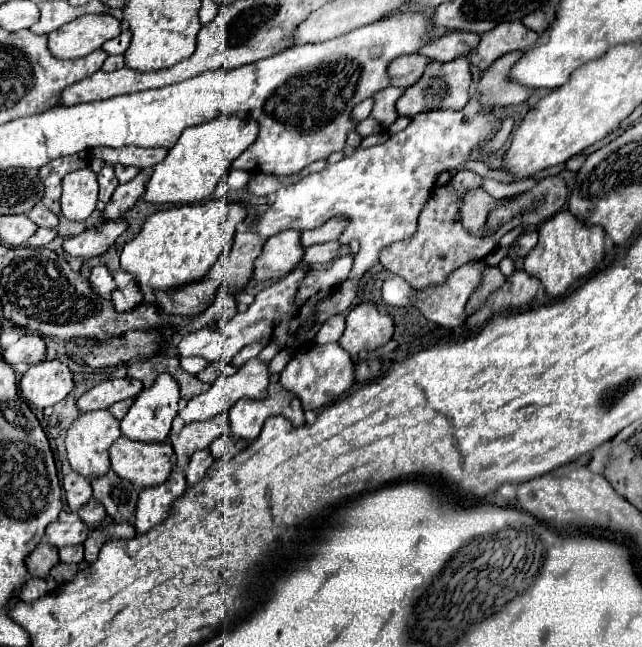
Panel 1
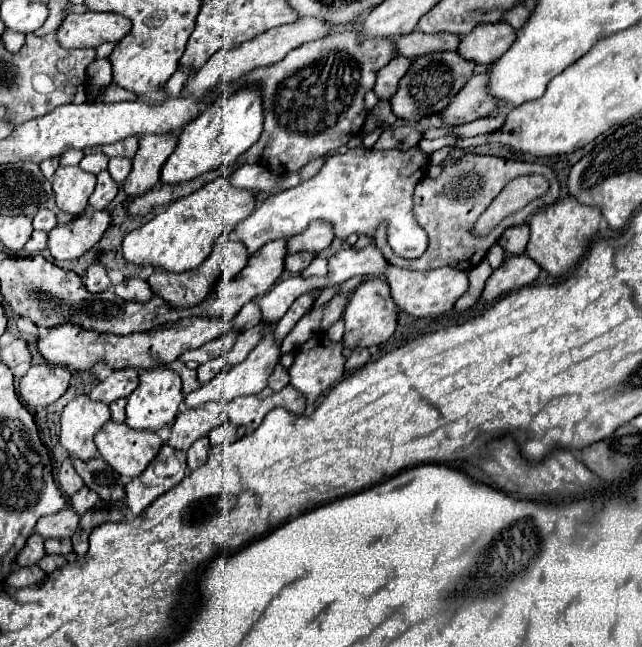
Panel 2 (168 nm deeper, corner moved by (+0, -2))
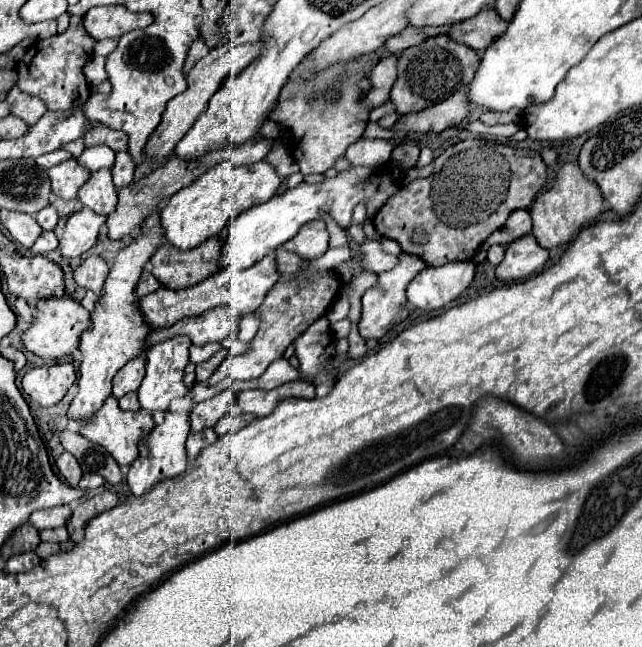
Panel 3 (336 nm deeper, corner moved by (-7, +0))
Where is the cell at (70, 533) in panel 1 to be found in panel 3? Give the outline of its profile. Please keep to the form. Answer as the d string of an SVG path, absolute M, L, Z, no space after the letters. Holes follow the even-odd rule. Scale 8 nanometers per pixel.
M57 506L57 508L45 508L45 510L37 510L29 516L29 524L33 524L37 530L45 530L45 528L59 528L65 526L65 522L69 520L71 508L69 506Z

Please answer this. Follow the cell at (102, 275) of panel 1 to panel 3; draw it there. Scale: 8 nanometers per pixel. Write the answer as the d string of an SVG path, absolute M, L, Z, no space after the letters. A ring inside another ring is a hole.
M89 256L75 268L73 278L77 286L91 290L95 294L101 294L107 274L109 274L109 266L105 264L105 260L101 256Z

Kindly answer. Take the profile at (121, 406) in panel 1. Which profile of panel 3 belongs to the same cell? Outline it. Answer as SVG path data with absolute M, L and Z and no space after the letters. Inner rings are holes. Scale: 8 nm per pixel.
M129 392L129 394L125 394L121 400L119 400L119 406L121 406L121 410L139 410L141 408L141 404L139 404L139 400L137 400L137 392Z

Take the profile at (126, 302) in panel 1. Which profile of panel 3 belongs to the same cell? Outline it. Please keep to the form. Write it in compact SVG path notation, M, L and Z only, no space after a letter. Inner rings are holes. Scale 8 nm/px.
M145 270L145 272L141 274L141 280L139 280L135 292L137 292L137 298L143 298L143 296L155 292L157 288L161 288L161 282L159 282L149 270Z

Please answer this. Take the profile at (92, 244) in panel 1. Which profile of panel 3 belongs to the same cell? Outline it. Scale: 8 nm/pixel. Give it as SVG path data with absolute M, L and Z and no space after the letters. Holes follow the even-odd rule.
M85 208L71 214L65 220L61 218L55 226L61 256L79 258L81 254L85 254L97 242L103 224L105 224L103 216L93 214L93 210L85 210Z

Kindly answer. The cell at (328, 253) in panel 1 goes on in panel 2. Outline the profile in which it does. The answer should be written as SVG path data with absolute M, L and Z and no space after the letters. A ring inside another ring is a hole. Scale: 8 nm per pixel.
M312 252L288 254L288 256L286 256L286 270L298 274L298 272L302 272L302 270L304 270L304 268L314 260L314 258L316 258L316 254L312 254Z

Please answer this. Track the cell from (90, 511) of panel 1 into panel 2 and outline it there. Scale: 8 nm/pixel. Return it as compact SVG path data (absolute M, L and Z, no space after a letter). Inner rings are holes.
M82 488L82 492L76 492L72 498L70 498L70 502L72 502L72 508L74 508L74 512L78 512L80 516L82 514L86 514L88 510L94 510L96 506L98 506L98 494L96 492L90 492L90 488Z

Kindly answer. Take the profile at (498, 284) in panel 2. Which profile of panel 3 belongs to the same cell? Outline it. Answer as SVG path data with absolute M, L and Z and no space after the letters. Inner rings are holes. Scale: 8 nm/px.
M525 234L507 246L505 258L495 272L503 282L517 282L535 272L541 272L547 260L549 252L537 244L533 234Z

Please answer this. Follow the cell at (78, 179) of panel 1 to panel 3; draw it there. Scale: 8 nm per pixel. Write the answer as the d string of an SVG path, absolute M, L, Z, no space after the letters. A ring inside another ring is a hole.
M69 158L69 160L49 168L47 174L49 174L49 180L51 180L53 194L57 194L63 200L77 198L77 190L85 184L85 178L89 178L87 172L89 170L79 166L75 158Z

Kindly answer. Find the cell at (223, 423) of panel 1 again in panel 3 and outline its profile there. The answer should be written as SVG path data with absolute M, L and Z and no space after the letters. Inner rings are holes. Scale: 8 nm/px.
M231 388L219 392L209 400L195 404L191 410L191 430L203 430L215 426L215 422L231 410L231 404L235 404L235 394Z

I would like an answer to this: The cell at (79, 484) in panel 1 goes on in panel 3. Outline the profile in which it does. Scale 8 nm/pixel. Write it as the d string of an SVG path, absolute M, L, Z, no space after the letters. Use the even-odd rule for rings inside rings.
M63 452L57 460L55 460L57 468L59 468L59 474L65 478L65 482L69 486L77 486L77 482L81 480L81 468L79 468L79 462L73 458L73 454L69 452Z

